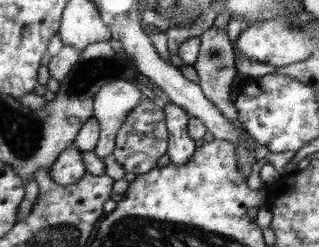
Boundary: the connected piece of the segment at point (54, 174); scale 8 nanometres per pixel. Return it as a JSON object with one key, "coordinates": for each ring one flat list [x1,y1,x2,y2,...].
{"coordinates":[[77,147,67,148,51,165,48,172,51,179,61,186,78,183,87,172,81,150]]}

